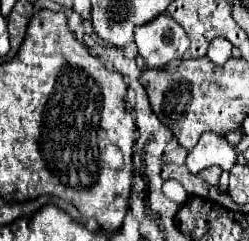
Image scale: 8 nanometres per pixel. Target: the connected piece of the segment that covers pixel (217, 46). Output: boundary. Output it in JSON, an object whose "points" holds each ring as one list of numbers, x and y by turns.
{"points":[[213,38,211,44,209,44,209,50,207,50,207,58,217,64,217,66,223,66,229,58,231,58,231,50,233,50,233,44,225,38]]}

